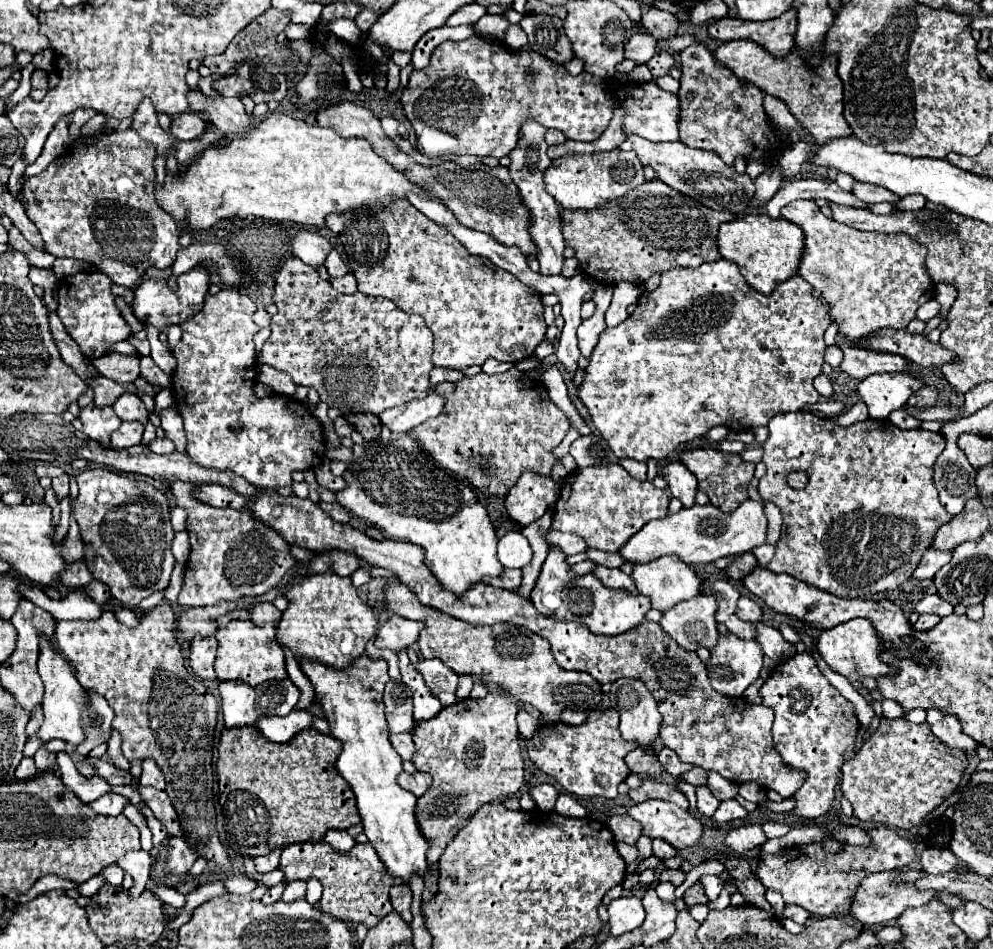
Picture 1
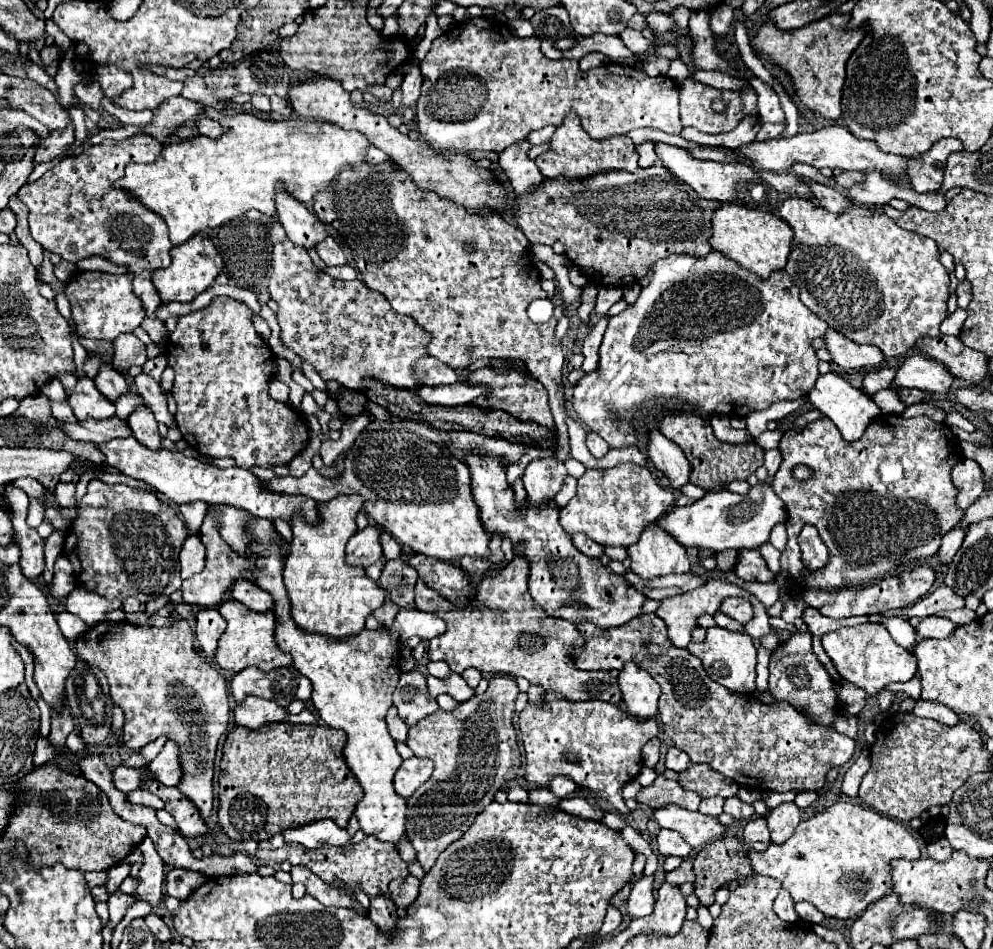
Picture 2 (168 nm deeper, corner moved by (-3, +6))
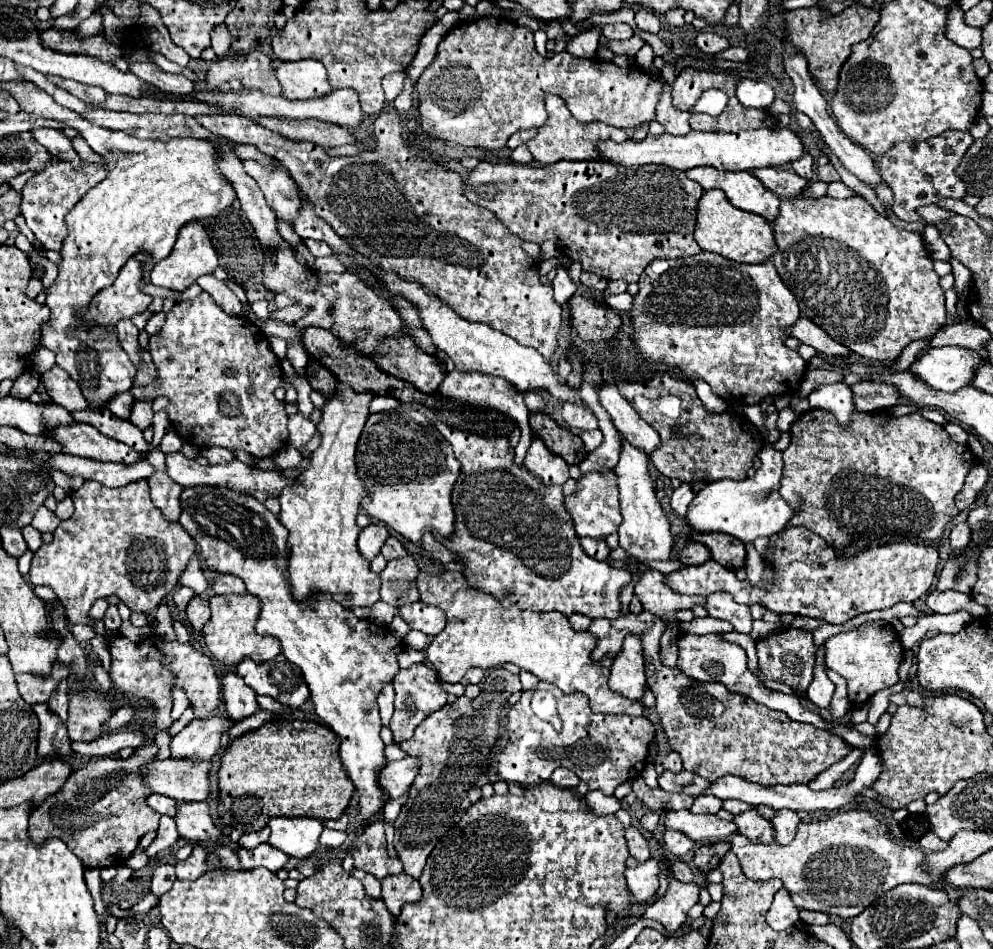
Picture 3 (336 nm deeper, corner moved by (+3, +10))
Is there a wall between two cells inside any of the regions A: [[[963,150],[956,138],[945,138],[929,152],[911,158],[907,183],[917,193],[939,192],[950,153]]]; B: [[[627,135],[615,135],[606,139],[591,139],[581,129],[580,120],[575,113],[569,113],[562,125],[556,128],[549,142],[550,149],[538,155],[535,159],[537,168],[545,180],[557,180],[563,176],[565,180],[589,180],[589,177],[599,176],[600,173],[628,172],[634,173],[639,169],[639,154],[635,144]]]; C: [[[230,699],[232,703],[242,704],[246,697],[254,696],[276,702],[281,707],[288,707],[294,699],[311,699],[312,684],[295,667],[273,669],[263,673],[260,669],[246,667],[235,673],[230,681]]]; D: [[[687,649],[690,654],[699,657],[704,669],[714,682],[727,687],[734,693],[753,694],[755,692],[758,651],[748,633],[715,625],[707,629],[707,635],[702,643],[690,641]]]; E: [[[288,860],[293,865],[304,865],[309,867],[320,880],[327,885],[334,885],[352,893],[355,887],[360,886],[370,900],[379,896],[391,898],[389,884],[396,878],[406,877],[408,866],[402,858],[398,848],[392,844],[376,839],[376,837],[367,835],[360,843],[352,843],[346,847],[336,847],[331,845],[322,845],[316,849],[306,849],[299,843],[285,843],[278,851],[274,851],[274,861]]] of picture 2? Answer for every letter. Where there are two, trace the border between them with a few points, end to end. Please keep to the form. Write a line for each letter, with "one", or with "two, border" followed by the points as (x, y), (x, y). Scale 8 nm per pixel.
A: one
B: one
C: one
D: one
E: one

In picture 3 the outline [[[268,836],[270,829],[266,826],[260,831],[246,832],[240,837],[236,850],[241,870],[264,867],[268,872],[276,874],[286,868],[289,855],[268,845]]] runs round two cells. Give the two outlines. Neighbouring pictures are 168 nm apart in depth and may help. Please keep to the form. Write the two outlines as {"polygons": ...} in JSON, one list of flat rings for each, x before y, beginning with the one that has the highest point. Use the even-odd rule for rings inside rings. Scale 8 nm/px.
{"polygons":[[[267,826,260,831,246,832,240,837,237,847,249,850,255,849,257,845,267,843,268,836,270,836,270,829]],[[267,843,257,845,255,849,249,850,236,847,237,857,239,857,239,865,241,870,252,870,258,867,268,869,268,872,278,873,281,869,285,869,289,860,289,855,280,852]]]}

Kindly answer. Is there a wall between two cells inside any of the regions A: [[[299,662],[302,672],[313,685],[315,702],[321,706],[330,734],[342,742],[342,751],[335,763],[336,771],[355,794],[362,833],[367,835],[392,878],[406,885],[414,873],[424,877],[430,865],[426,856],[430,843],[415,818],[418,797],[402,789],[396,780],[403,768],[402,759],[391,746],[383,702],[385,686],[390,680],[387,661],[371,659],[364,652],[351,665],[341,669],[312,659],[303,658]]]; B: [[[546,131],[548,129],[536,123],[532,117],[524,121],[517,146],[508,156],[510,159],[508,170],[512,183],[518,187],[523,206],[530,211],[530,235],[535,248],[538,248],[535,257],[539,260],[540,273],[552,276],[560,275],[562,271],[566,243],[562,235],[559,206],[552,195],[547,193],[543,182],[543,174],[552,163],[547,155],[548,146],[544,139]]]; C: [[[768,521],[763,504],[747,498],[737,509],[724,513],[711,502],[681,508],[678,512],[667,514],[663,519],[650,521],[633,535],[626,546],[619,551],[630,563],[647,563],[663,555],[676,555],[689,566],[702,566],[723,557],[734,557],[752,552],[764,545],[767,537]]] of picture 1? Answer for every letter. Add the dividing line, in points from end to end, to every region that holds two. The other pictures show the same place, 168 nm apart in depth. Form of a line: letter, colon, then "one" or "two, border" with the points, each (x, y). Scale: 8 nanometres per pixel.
A: one
B: one
C: one

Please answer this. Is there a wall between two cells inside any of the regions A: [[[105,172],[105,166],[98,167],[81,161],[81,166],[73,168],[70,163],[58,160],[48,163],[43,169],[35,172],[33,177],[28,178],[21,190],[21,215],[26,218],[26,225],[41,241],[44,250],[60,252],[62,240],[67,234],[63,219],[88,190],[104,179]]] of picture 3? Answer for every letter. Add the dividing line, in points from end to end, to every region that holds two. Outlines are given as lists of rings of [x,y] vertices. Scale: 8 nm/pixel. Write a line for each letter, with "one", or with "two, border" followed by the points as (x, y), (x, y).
A: one

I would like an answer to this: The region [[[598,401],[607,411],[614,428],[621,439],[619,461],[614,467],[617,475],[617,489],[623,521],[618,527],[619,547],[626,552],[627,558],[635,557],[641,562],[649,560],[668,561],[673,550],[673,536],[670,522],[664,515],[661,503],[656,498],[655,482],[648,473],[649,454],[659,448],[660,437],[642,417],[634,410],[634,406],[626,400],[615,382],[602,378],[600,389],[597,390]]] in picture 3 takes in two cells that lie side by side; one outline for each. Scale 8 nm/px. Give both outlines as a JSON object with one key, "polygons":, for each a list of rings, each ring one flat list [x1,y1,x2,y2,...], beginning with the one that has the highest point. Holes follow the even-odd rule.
{"polygons":[[[602,378,600,389,597,390,598,401,607,411,614,428,635,447,639,447,646,454,652,454,659,448,660,437,642,417,634,410,634,406,626,400,615,382]],[[621,434,619,461,614,467,617,475,617,489,623,521,618,527,619,547,627,558,635,557,641,562,649,560,668,561,673,550,673,536,670,522,664,515,661,503,656,498,655,482,648,473,649,454,635,447]]]}

